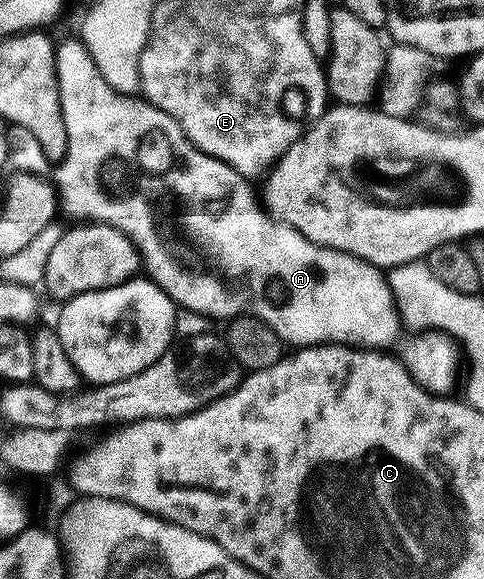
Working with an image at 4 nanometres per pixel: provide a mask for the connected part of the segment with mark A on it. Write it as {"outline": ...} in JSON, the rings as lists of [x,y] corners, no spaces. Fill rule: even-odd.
{"outline":[[[81,40],[74,42],[58,42],[55,54],[55,72],[58,74],[58,91],[60,92],[60,104],[64,124],[68,132],[68,148],[66,159],[57,163],[58,170],[52,177],[56,187],[57,197],[60,199],[60,210],[71,214],[74,220],[85,220],[90,224],[101,224],[116,228],[128,241],[134,245],[135,251],[140,255],[141,265],[148,275],[149,281],[155,282],[170,299],[183,310],[191,310],[193,314],[201,314],[207,319],[226,318],[233,320],[239,316],[258,318],[279,335],[283,342],[294,348],[307,346],[320,346],[323,344],[341,344],[355,348],[390,348],[390,345],[398,338],[403,323],[400,321],[400,313],[394,304],[394,293],[390,290],[387,275],[371,262],[365,262],[363,258],[357,258],[351,254],[345,254],[339,250],[333,250],[327,246],[317,246],[312,240],[308,240],[296,228],[278,221],[264,209],[263,203],[254,199],[254,190],[249,181],[237,174],[228,164],[208,156],[204,151],[198,150],[187,140],[186,134],[163,110],[158,110],[152,103],[138,96],[118,94],[100,76],[92,56],[86,51],[86,45]],[[106,182],[126,182],[126,198],[122,194],[114,195],[106,191]]]}

